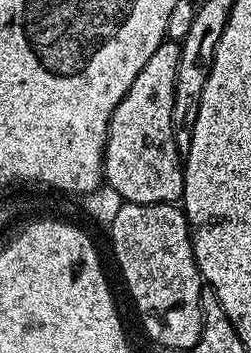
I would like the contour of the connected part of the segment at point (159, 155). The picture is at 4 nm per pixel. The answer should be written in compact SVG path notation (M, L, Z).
M165 41L157 49L157 53L153 53L153 57L149 57L149 61L145 61L145 66L142 67L141 73L137 73L137 81L133 81L133 85L129 85L129 93L125 93L125 97L121 97L121 101L117 105L117 109L113 109L111 114L111 120L107 122L107 144L103 150L103 178L105 180L106 186L111 186L117 194L120 195L120 200L126 201L128 203L173 203L178 204L183 198L183 165L184 160L181 158L181 153L177 149L175 144L175 130L173 129L173 97L175 96L175 86L177 85L177 65L181 61L181 46L178 42L175 41Z

